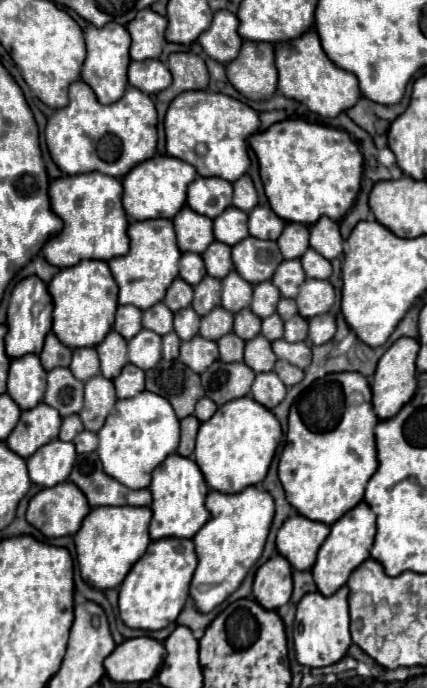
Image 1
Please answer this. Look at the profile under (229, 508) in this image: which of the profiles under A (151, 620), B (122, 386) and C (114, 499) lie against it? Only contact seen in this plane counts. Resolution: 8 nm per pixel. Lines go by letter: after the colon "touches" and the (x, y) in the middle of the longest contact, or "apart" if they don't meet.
A: touches (195, 569)
B: apart
C: apart

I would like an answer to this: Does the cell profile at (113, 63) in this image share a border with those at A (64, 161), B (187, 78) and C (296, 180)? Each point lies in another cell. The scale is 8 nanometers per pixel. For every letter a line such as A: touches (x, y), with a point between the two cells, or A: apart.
A: touches (97, 96)
B: apart
C: apart

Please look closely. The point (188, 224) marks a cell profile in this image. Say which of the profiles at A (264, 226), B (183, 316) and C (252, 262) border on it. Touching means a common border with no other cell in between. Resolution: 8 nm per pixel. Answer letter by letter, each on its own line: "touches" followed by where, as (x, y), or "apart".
A: apart
B: apart
C: apart

